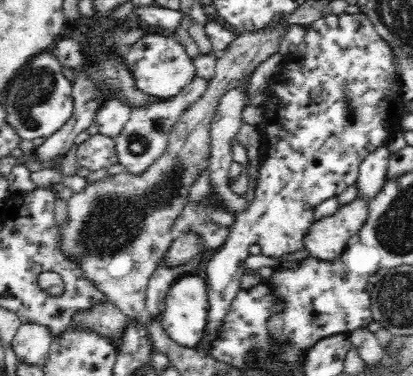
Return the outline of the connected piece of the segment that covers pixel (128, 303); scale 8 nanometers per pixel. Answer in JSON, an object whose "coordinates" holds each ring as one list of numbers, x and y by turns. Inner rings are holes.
{"coordinates":[[277,23,266,30,241,33,229,47,218,54,215,75,207,84,203,95,185,110,184,115,173,126,169,143,159,159,143,173,124,171,86,184,85,189,73,193,67,200,67,213,60,219,62,222,58,226,60,237,56,247,59,248,59,255,65,260,71,260,79,268,80,279,87,280,96,289,96,293,103,293,104,299,117,306,130,320,135,319,142,326,147,326,150,321,150,314,145,307,148,281,177,236,173,231,174,225,189,203,194,181,208,169,211,153,210,125,217,113,219,100,227,90,235,89,243,79,252,75,258,65,279,51,279,44,287,30,287,25]]}

